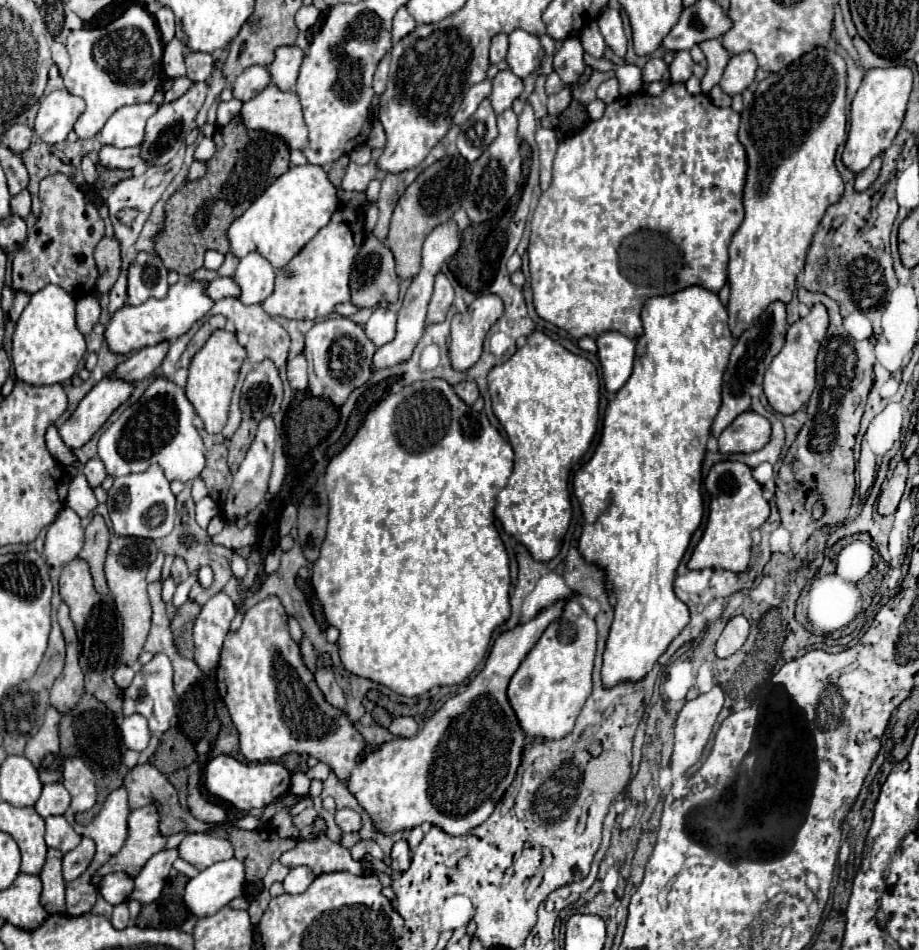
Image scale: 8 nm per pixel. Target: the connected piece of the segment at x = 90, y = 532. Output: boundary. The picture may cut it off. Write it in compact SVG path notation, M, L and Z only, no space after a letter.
M95 514L91 524L85 528L85 546L79 552L79 558L87 560L99 594L107 594L107 580L103 574L103 564L105 564L105 556L107 556L107 548L109 548L109 538L111 538L111 534L109 534L109 528L107 528L103 516Z

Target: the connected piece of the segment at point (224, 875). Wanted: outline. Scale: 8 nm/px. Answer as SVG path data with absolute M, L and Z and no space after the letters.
M241 860L217 862L187 882L183 900L197 918L211 916L243 894L243 882L245 864Z

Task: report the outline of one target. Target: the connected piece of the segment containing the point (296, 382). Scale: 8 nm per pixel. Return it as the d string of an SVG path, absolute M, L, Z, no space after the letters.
M299 354L287 362L287 378L289 378L289 384L293 390L307 388L307 360L303 354Z

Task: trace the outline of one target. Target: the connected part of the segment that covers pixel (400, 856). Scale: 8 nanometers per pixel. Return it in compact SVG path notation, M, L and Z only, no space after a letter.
M399 840L395 842L393 846L393 852L391 852L391 870L397 870L397 872L405 872L409 868L409 844L407 840Z

